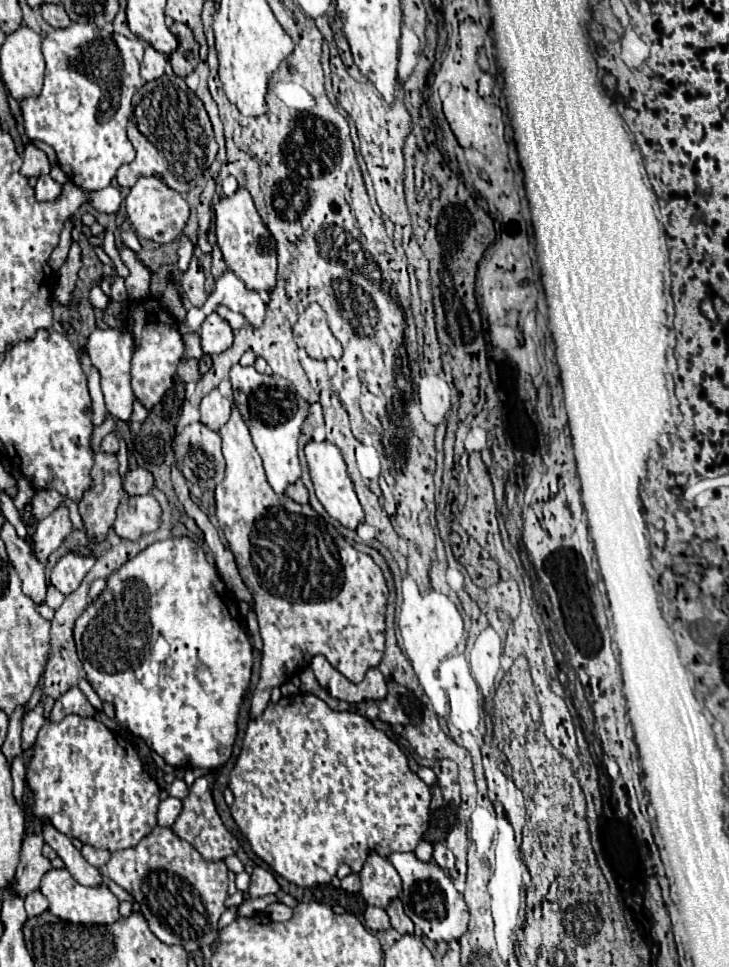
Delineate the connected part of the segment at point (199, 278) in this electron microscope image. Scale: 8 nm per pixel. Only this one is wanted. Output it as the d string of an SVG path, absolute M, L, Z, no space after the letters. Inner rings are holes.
M196 254L190 260L188 270L182 272L182 292L194 306L202 306L208 298L208 294L204 292L204 270Z

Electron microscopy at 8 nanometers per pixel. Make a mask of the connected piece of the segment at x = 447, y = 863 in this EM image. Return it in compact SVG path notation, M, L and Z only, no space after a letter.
M436 842L434 844L434 862L440 866L440 868L444 868L444 870L450 870L452 866L454 866L454 854L446 848L446 844L442 844L442 842Z

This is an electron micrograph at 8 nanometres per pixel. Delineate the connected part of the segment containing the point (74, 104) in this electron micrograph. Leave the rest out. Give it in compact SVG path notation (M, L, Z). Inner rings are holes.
M96 24L56 28L42 40L46 60L44 88L38 98L22 100L24 130L30 140L50 144L66 176L86 192L110 186L118 168L134 160L126 138L132 96L146 84L140 76L144 40L110 34Z

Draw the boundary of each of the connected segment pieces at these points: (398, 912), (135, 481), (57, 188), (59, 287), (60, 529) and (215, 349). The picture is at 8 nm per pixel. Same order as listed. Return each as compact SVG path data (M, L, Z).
M398 898L390 900L388 908L386 908L386 914L390 916L390 926L400 932L400 934L412 934L414 932L414 924L412 920L404 914L404 908L402 908L402 902Z
M136 468L136 470L130 470L126 472L124 476L124 482L122 482L122 488L130 494L130 496L136 496L136 494L148 494L154 486L154 478L148 470L144 468Z
M40 176L34 190L36 190L38 200L56 200L62 194L62 184L58 184L50 176Z
M72 242L68 260L64 262L64 266L58 270L58 284L56 284L56 300L62 306L70 306L74 304L74 290L76 290L76 280L78 280L78 270L82 266L82 254L76 242Z
M60 506L50 516L38 522L38 528L34 532L34 552L36 558L46 562L48 556L60 548L64 538L72 532L72 522L68 516L68 508Z
M212 312L200 328L200 340L202 340L202 350L204 354L220 354L224 350L228 350L234 342L234 332L230 328L230 324L220 318L216 312Z

